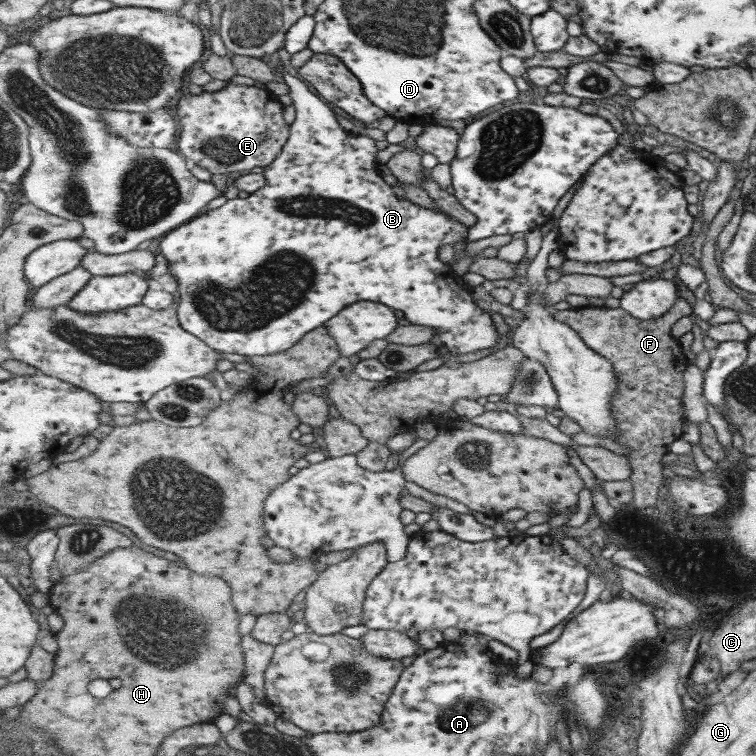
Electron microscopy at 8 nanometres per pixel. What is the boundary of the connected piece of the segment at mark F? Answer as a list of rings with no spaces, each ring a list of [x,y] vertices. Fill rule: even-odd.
[[[682,297],[667,315],[652,322],[638,319],[621,306],[613,309],[605,306],[571,307],[571,310],[557,312],[561,322],[571,326],[583,338],[583,342],[616,366],[617,379],[621,380],[616,407],[612,408],[617,418],[617,429],[621,433],[617,443],[630,450],[626,457],[632,468],[628,479],[635,491],[632,507],[641,512],[659,502],[659,490],[666,481],[662,460],[671,450],[671,444],[683,438],[681,397],[685,388],[684,374],[691,365],[672,330],[681,318],[691,314],[693,308]]]

